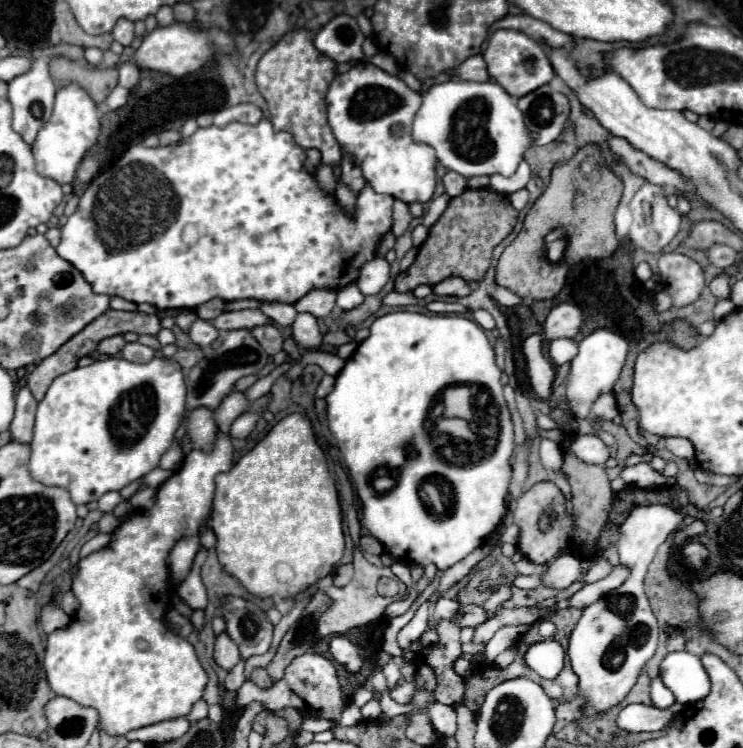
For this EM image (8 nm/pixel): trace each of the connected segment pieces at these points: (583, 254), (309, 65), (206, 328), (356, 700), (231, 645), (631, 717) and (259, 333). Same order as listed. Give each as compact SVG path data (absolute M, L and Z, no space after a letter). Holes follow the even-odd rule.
M593 144L583 146L569 162L555 166L551 174L551 182L547 184L545 192L535 200L529 214L525 216L523 232L519 232L519 236L503 250L499 258L497 276L495 276L497 284L509 288L521 298L551 300L565 286L567 270L573 264L579 264L581 260L609 258L617 250L613 214L621 200L621 190L623 190L621 180L611 170L605 168L603 156L599 148ZM585 158L593 158L597 162L597 168L593 168L589 174L583 172L581 168ZM555 228L563 230L567 248L563 260L551 264L545 256L545 236Z
M307 30L287 32L279 44L275 44L257 66L257 88L269 106L269 120L275 130L289 132L301 148L317 148L323 156L323 164L341 166L339 144L327 124L325 92L335 78L335 62L323 56L313 46L313 34Z
M197 318L197 320L191 324L191 328L189 328L187 334L189 334L189 338L193 340L193 344L197 344L199 348L207 348L207 346L211 346L211 344L217 340L219 330L217 330L211 322Z
M361 684L361 686L355 690L355 694L353 694L353 704L361 708L361 706L367 704L371 698L373 698L373 692L371 692L365 684Z
M221 632L215 640L215 662L225 670L231 670L239 660L239 648L235 648L235 642L227 636L227 632Z
M629 704L625 706L619 716L615 718L615 724L623 732L653 732L663 730L671 724L673 716L681 710L681 704L675 704L667 710L659 710L655 706L645 704Z
M267 324L267 326L259 326L259 328L253 328L251 330L255 340L261 344L261 348L269 354L269 356L275 356L277 352L281 352L283 348L283 336L281 336L281 330L273 324Z

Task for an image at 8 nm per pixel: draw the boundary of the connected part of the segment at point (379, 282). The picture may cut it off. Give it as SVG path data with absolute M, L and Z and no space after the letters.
M375 256L367 264L363 264L355 284L365 296L369 296L369 294L381 292L381 288L387 284L387 280L389 280L389 262L381 256Z

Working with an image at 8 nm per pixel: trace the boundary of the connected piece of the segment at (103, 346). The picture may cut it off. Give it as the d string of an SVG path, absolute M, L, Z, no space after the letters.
M111 336L111 338L107 338L107 340L101 340L99 346L97 346L97 350L99 350L101 354L115 356L115 354L119 354L119 350L121 350L123 346L125 346L123 336Z

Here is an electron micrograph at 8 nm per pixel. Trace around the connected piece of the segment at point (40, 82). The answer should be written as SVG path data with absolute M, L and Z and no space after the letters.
M35 58L31 68L25 74L21 74L9 82L9 100L13 104L13 130L27 144L31 144L35 140L39 128L51 118L55 92L57 92L57 88L49 76L49 62L43 58Z

